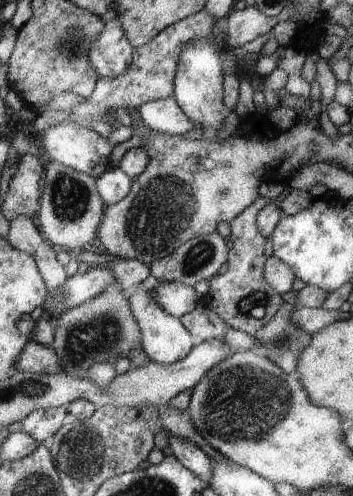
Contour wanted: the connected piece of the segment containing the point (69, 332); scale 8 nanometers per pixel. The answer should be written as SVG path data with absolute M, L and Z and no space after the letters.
M112 281L104 291L52 320L55 326L52 348L61 359L64 373L77 379L87 378L93 364L112 362L115 366L118 357L126 357L133 347L141 346L140 323L122 290L118 281Z

